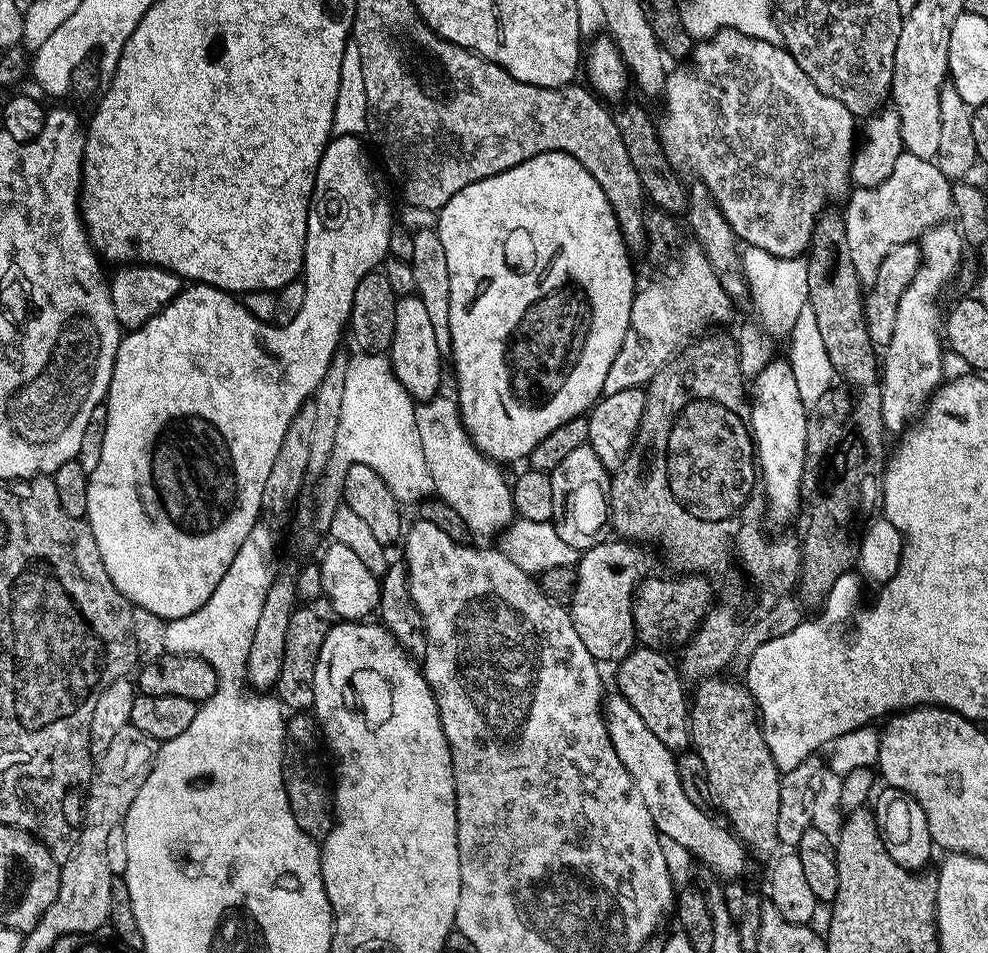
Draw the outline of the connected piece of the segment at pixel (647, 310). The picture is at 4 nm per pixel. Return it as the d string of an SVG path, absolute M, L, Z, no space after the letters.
M689 242L682 248L676 265L665 276L650 281L637 291L630 310L630 326L610 366L610 374L606 374L603 395L644 388L656 377L661 366L675 358L707 329L704 328L707 324L724 326L731 318L734 300L724 289L716 267L708 261L699 244Z

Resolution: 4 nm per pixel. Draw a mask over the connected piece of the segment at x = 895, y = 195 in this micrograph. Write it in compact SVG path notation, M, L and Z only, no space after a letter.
M905 151L894 162L894 171L891 172L890 178L886 178L886 182L882 182L882 186L851 189L843 205L845 208L842 208L842 215L846 226L846 239L850 242L850 258L854 258L854 270L858 270L861 285L875 284L882 262L886 262L886 258L894 249L919 241L935 224L943 224L953 215L952 185L953 181L944 176L940 167L933 161L923 160Z

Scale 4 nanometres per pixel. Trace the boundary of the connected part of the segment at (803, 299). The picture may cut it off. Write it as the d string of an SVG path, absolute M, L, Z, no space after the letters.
M746 246L741 249L741 273L745 279L745 285L748 294L751 294L752 306L757 313L758 322L764 333L772 338L785 339L789 337L792 329L795 328L795 322L800 316L800 312L808 305L809 286L807 285L806 266L807 261L803 257L794 259L778 258L766 250L760 250L758 247Z

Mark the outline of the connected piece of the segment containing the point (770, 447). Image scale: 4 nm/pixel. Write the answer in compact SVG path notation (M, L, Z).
M773 359L750 384L751 419L750 427L752 439L756 445L758 468L764 481L764 494L766 497L766 514L778 524L784 524L796 516L800 508L802 489L800 480L804 476L804 447L806 446L806 422L808 413L805 411L802 400L798 394L794 371L787 359Z

